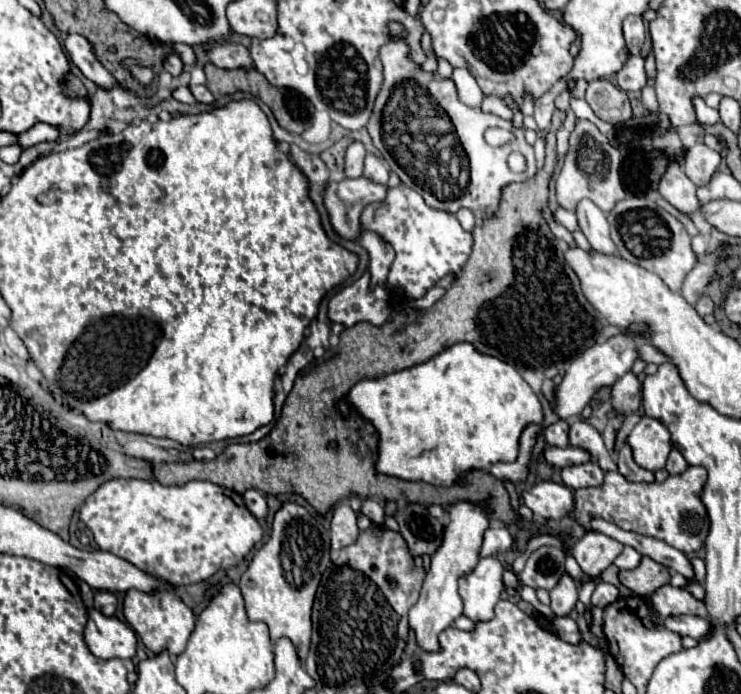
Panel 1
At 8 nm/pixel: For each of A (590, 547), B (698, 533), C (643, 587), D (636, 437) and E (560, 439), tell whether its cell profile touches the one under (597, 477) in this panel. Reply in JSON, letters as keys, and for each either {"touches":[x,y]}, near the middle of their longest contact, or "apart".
{"A":"apart","B":{"touches":[593,486]},"C":"apart","D":"apart","E":"apart"}

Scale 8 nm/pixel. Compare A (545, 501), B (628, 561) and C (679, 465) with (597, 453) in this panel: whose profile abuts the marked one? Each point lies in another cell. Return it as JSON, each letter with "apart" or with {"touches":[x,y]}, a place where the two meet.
{"A":"apart","B":"apart","C":"apart"}

